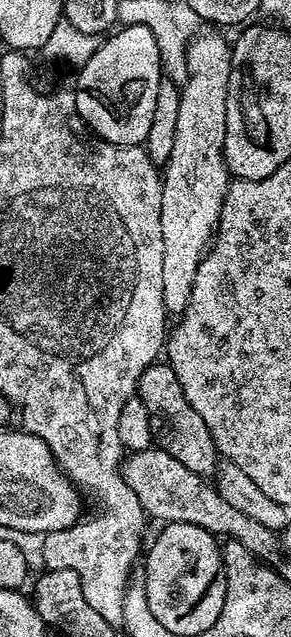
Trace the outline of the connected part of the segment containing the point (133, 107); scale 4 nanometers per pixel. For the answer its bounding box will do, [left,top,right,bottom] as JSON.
[73,26,163,146]

